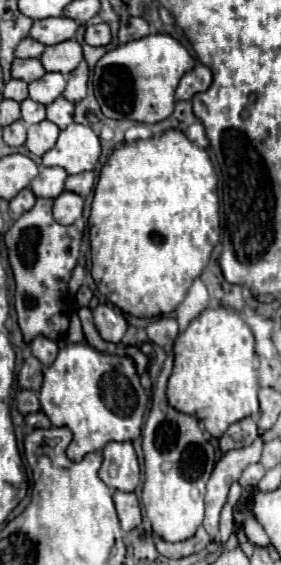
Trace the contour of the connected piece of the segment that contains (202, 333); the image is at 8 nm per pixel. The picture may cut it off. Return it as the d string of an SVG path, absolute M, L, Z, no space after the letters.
M224 306L206 308L174 340L174 368L172 368L172 374L168 380L168 390L166 390L170 406L178 412L184 412L184 414L190 414L190 416L196 416L198 420L202 420L206 430L214 438L220 438L230 424L242 420L244 416L256 414L258 412L256 394L258 394L260 386L258 386L258 376L256 376L258 358L254 352L254 344L256 344L254 334L238 312L228 310Z

